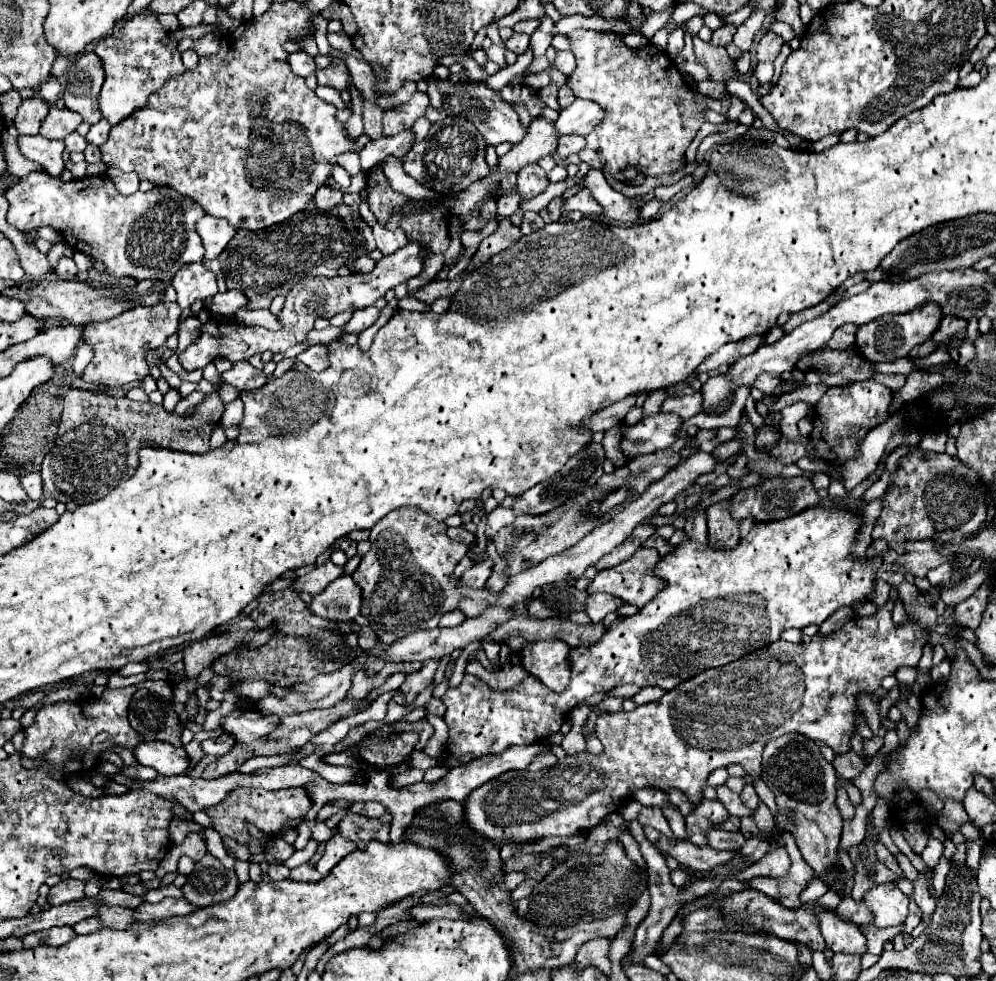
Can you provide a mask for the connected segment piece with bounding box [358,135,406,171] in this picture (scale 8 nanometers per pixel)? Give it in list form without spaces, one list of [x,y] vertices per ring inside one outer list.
[[[394,135],[394,137],[382,137],[382,139],[374,139],[368,145],[364,145],[364,149],[358,153],[360,155],[360,167],[362,171],[368,171],[372,165],[384,161],[388,155],[396,155],[402,157],[404,155],[404,137],[402,135]]]

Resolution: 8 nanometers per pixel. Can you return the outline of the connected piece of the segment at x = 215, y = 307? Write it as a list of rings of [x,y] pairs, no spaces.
[[[228,289],[226,293],[216,293],[214,303],[212,303],[212,313],[220,317],[230,317],[238,309],[246,309],[248,299],[244,299],[244,293],[238,289]]]

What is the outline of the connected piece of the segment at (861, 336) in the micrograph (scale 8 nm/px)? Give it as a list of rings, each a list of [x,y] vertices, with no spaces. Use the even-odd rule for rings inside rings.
[[[926,303],[924,307],[918,307],[918,309],[904,313],[904,315],[884,315],[880,319],[866,323],[866,325],[860,325],[856,331],[854,345],[856,345],[858,353],[872,363],[896,361],[898,357],[908,357],[908,353],[916,345],[930,339],[932,333],[938,329],[940,319],[942,319],[942,311],[940,311],[940,307],[936,307],[936,303]]]

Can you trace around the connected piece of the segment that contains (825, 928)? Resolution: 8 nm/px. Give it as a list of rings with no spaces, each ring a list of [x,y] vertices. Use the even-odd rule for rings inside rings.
[[[816,907],[814,915],[818,917],[820,933],[828,949],[832,949],[834,953],[858,953],[858,955],[866,953],[866,939],[860,933],[858,925],[844,921],[836,917],[834,911],[822,907]]]

